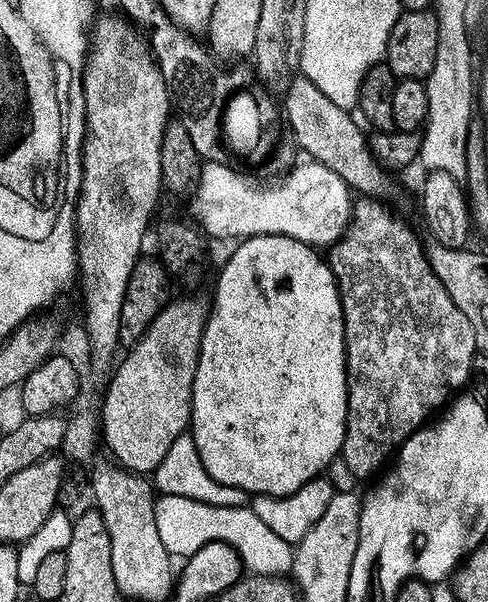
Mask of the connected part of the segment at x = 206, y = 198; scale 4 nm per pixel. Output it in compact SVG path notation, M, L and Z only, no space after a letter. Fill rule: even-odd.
M206 161L200 166L199 180L192 190L191 198L193 197L193 217L192 220L196 222L198 226L206 234L209 233L213 237L237 237L236 239L244 239L246 237L261 237L263 234L267 235L281 235L282 237L290 237L296 241L301 241L304 245L311 245L314 247L332 247L345 236L345 230L349 228L349 222L353 216L353 206L355 204L354 198L351 196L351 190L348 185L343 183L343 179L339 179L339 175L335 175L335 171L331 171L327 167L318 165L316 163L305 163L309 165L298 164L296 168L290 170L289 173L284 174L280 178L281 185L265 185L260 189L257 185L248 185L235 170L231 169L230 164L219 162Z

